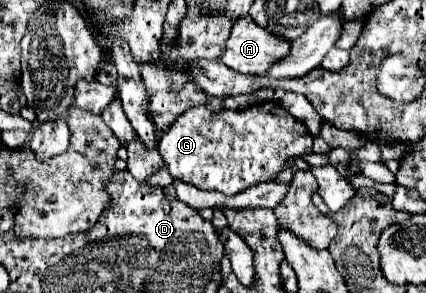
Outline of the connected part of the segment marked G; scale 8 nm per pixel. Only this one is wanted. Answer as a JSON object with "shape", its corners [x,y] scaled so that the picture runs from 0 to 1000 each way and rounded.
{"shape":[[[603,352],[566,375],[528,369],[509,389],[486,362],[444,369],[378,457],[373,526],[397,594],[472,648],[514,648],[533,669],[636,614],[664,580],[678,532],[725,526],[735,498],[735,464],[707,410],[650,403],[655,369],[641,369],[627,375],[627,403],[617,403],[617,355],[603,369]]]}

